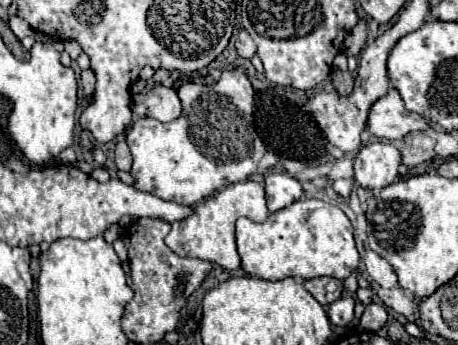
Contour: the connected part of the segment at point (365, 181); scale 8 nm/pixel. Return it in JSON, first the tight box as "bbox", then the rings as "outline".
{"bbox":[355,141,401,189],"outline":[[[387,141],[367,143],[355,157],[355,181],[365,189],[383,189],[399,177],[401,153]]]}

